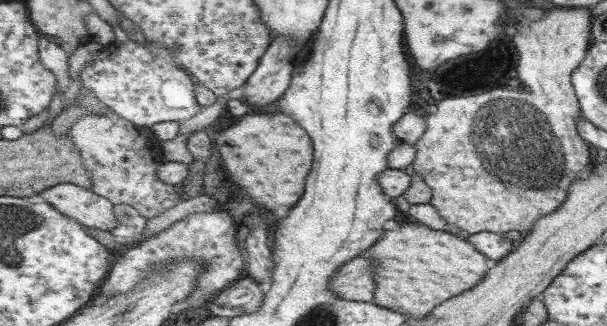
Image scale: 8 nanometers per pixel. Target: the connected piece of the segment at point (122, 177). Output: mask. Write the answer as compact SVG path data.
M108 108L82 117L74 123L69 134L81 150L86 168L92 173L92 189L101 197L107 197L114 204L132 206L147 220L163 215L185 199L178 187L158 177L164 159L161 142L152 128L138 126Z

